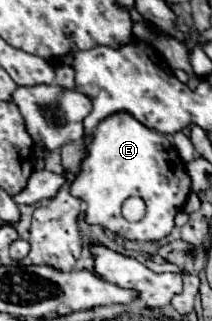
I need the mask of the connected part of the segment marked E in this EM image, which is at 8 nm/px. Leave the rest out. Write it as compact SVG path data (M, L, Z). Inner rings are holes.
M119 111L97 125L87 151L89 155L81 165L81 173L71 185L71 193L87 201L87 221L99 223L125 239L155 241L165 237L175 225L173 217L183 209L191 185L185 161L169 139L163 133L137 123L127 111ZM131 195L137 195L147 203L147 215L139 223L121 219L121 205Z

